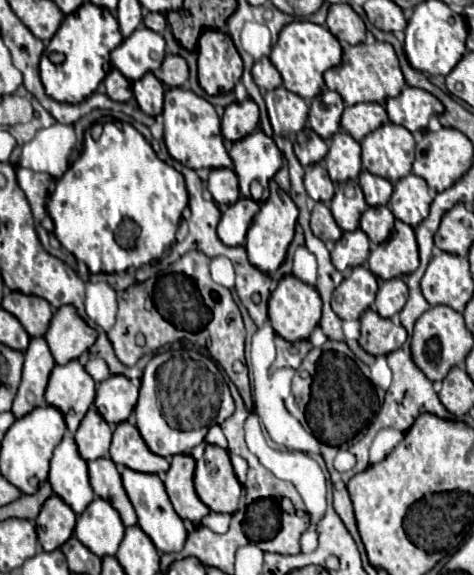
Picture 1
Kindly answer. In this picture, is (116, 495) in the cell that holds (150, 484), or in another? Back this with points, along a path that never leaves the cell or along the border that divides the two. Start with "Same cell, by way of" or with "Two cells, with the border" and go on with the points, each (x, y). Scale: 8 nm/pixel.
Two cells, with the border (120, 467), (119, 472), (122, 476), (124, 489), (136, 510), (137, 524)

